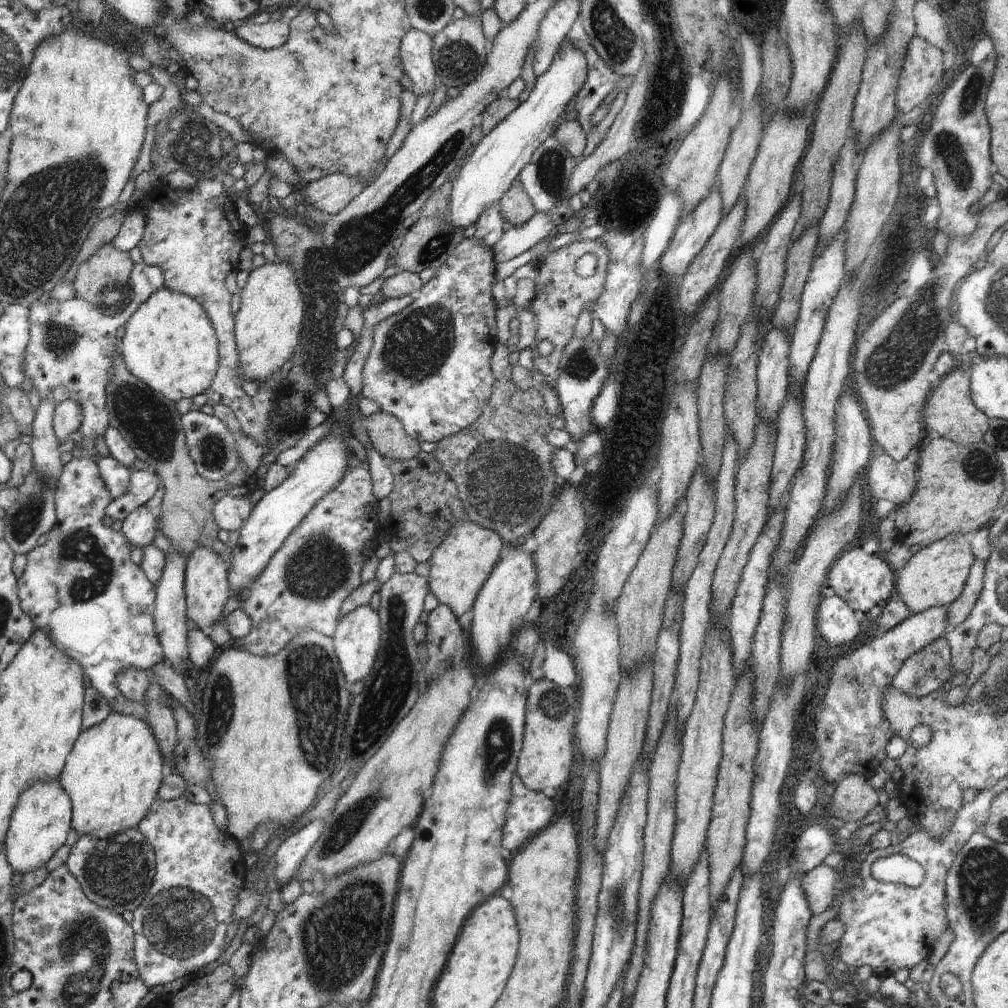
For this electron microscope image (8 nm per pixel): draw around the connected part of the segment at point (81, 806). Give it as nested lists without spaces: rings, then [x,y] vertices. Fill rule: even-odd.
[[[112,712],[100,724],[83,730],[78,735],[72,752],[67,756],[58,778],[64,792],[69,794],[71,828],[77,832],[77,838],[92,835],[106,839],[126,829],[136,829],[157,797],[166,771],[165,759],[146,721]]]

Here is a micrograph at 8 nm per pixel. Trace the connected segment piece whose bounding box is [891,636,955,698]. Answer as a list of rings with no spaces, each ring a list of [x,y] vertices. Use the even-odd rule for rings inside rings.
[[[942,636],[907,658],[891,684],[911,697],[922,698],[940,691],[945,682],[949,684],[954,672],[951,650]]]

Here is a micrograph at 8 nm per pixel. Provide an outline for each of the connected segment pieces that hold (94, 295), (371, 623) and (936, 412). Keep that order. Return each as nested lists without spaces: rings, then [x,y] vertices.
[[[111,244],[104,245],[80,265],[73,282],[75,296],[87,300],[98,308],[99,304],[106,304],[118,310],[125,308],[132,299],[130,275],[134,265],[129,252],[116,250]]]
[[[368,604],[358,607],[344,616],[337,624],[333,640],[336,658],[342,672],[350,685],[363,681],[372,672],[381,639],[381,622],[379,614]]]
[[[954,368],[945,377],[940,379],[927,396],[923,404],[923,422],[928,431],[940,434],[942,438],[956,444],[969,445],[983,440],[989,427],[989,416],[980,412],[971,399],[970,379],[963,368]]]

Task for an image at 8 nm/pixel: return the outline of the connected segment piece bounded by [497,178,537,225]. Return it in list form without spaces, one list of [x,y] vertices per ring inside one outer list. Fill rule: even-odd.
[[[517,178],[500,197],[497,205],[505,220],[513,225],[523,225],[537,213],[536,207]]]

